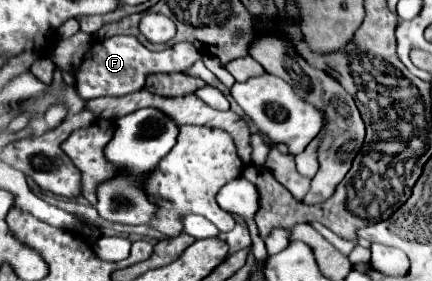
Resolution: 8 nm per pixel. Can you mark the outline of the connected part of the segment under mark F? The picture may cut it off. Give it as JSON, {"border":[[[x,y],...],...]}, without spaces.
{"border":[[[112,36],[106,40],[98,40],[86,56],[86,62],[80,66],[76,74],[76,88],[80,98],[96,98],[96,96],[126,96],[144,88],[144,80],[154,72],[184,72],[202,54],[190,44],[180,42],[162,52],[150,52],[144,48],[134,36]]]}

